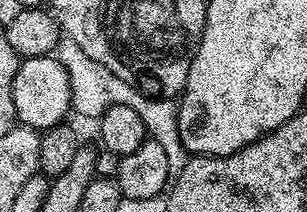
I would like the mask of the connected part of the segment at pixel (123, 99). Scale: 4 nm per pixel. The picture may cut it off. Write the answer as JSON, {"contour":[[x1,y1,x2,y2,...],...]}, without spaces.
{"contour":[[66,35,59,38,57,56,69,75,71,107,76,114,79,112,83,117,97,119,106,111,109,103,133,107,133,111,137,111,137,115,141,115,141,119,145,119,148,138,161,143,161,147,169,159,169,167,173,171,178,171,187,164,189,154,185,143,181,143,179,107,174,100,147,97,129,83,125,83,125,79,117,79,117,75,113,75,113,71,101,67,101,63,97,63,97,59,89,59,89,55,85,55,85,51,81,51,81,47,77,47,77,43,73,43,73,39]]}

